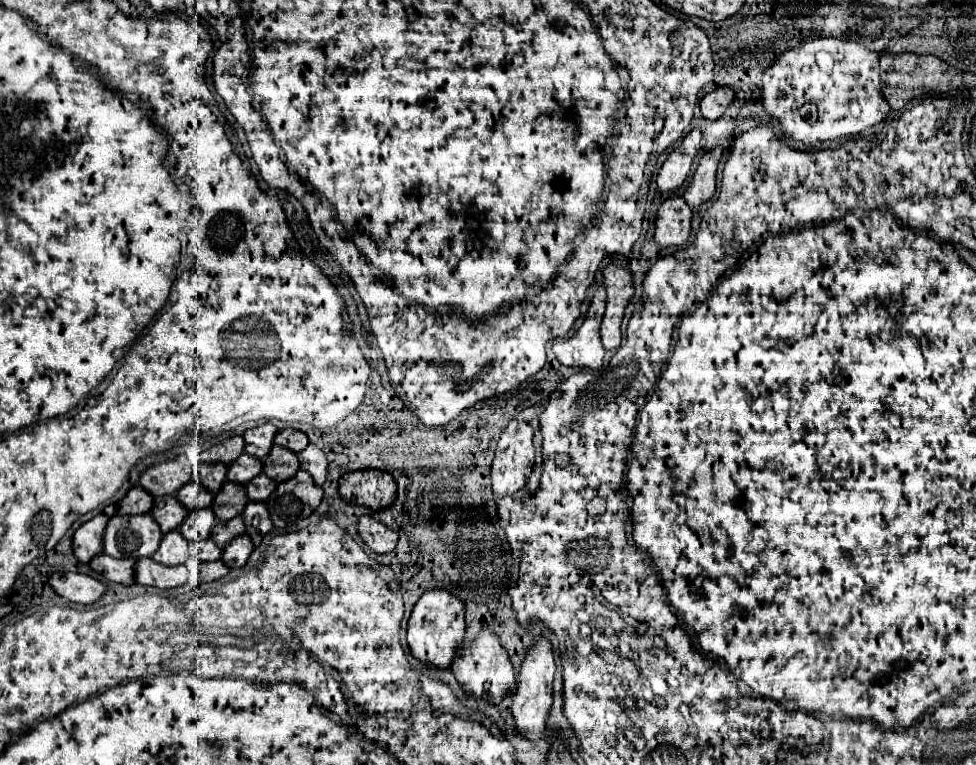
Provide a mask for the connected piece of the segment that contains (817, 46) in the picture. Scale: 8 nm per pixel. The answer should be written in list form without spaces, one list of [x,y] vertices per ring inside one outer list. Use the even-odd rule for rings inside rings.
[[[816,38],[784,52],[776,64],[766,68],[762,80],[764,110],[780,120],[786,134],[802,140],[806,146],[860,134],[882,122],[890,112],[880,90],[878,54],[856,44],[836,38]],[[814,104],[816,116],[804,114],[804,106]]]

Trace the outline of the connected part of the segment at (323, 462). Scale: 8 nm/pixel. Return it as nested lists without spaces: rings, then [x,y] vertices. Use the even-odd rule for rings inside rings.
[[[308,444],[306,450],[298,452],[298,460],[300,460],[300,468],[306,470],[318,486],[322,486],[326,480],[326,468],[328,468],[328,460],[324,452],[316,444]]]

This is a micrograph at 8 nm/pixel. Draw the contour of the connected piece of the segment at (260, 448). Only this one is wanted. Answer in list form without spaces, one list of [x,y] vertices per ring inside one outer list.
[[[262,424],[262,426],[256,426],[256,428],[250,428],[244,432],[244,450],[250,454],[250,456],[256,456],[256,458],[266,458],[272,444],[274,444],[274,436],[276,436],[278,428],[274,424]]]

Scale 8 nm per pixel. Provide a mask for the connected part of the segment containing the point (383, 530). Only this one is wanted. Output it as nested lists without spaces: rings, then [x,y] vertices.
[[[362,516],[358,522],[358,534],[366,542],[366,546],[376,554],[386,554],[396,548],[398,534],[384,524],[372,520],[370,516]]]

